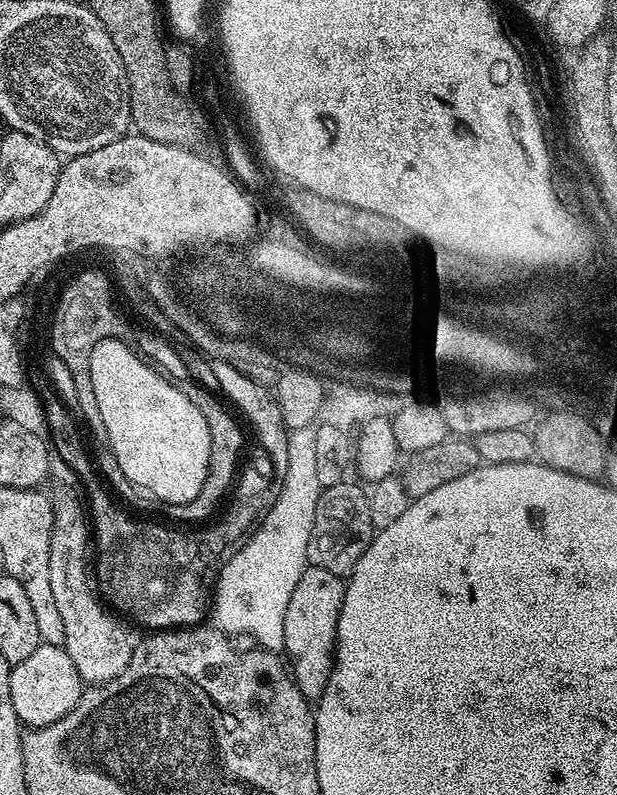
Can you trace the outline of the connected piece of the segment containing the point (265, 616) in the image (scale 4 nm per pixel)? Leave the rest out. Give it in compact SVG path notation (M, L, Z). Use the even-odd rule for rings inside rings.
M311 426L289 435L286 476L273 499L272 509L216 579L215 623L233 637L253 636L259 647L277 654L284 652L284 619L290 594L294 594L298 578L302 578L304 569L309 567L306 546L310 542L310 530L314 530L314 510L318 510L322 491L315 464L315 433L315 427Z

